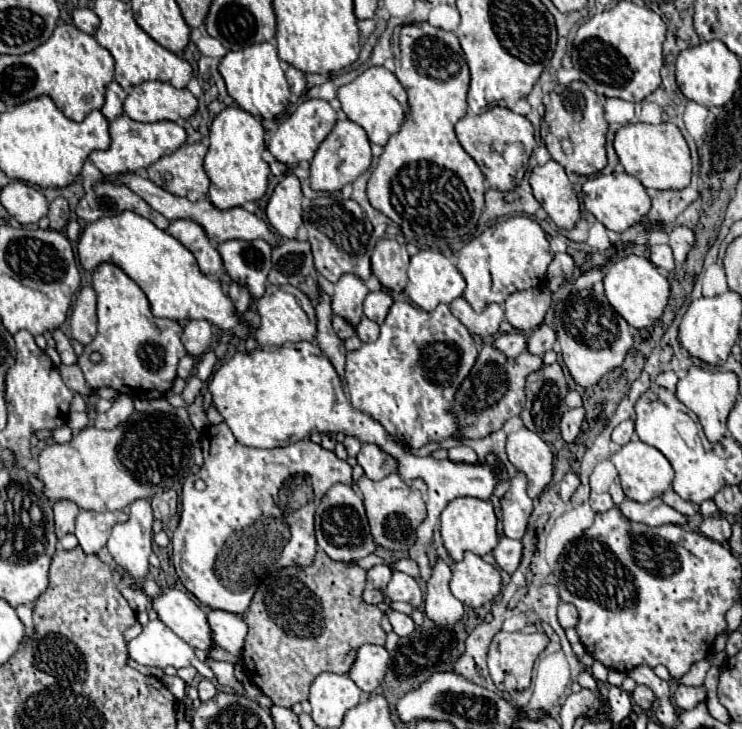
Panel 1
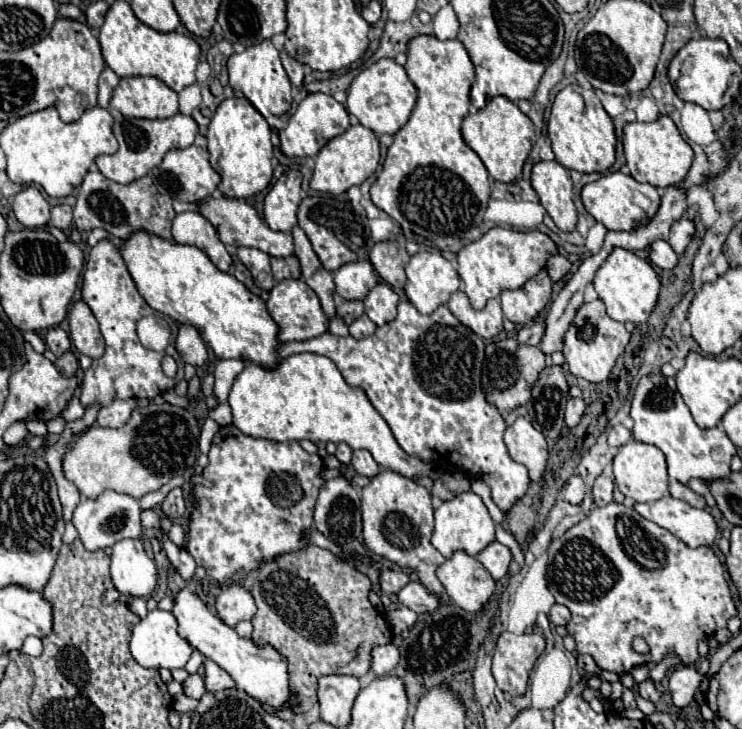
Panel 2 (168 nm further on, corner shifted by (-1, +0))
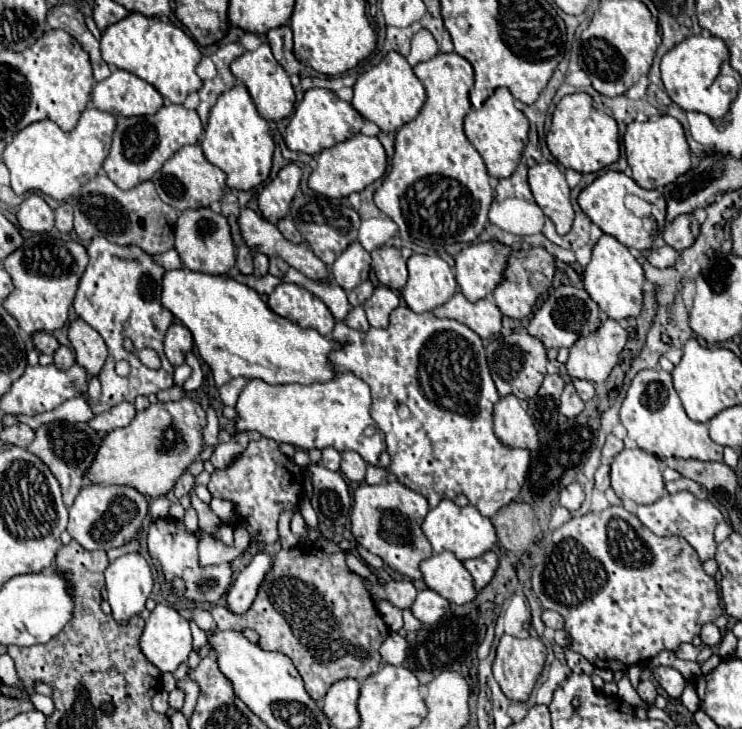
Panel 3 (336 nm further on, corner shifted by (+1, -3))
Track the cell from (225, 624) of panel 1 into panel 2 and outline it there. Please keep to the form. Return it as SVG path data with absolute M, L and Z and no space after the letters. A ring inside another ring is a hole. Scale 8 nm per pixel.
M231 584L225 586L217 596L215 610L225 624L235 626L241 620L251 620L257 612L257 606L251 592L243 584Z

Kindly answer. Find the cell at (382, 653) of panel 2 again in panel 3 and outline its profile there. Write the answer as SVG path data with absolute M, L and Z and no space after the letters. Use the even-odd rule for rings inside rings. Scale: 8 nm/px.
M391 633L391 635L383 641L383 645L381 645L381 649L379 649L379 653L381 653L381 663L383 663L383 665L401 665L403 659L405 659L405 649L407 649L405 637L401 637L399 633Z

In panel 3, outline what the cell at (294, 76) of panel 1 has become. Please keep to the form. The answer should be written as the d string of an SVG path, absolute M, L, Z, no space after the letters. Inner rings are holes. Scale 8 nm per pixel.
M289 25L267 31L267 39L277 63L287 71L287 75L297 75L301 71L301 63L293 55L293 39Z

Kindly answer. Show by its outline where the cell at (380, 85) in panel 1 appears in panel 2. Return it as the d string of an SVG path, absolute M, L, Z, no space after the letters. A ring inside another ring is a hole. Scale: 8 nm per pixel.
M383 58L373 66L365 68L349 86L347 110L357 116L359 122L371 128L377 136L395 134L411 116L417 102L417 88L409 80L405 68L397 64L393 58Z

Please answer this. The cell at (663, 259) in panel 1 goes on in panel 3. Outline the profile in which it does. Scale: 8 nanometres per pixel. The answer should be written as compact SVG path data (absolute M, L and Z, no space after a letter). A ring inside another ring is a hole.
M663 245L661 249L649 251L647 261L649 261L653 267L667 269L667 267L673 267L673 265L675 265L675 261L677 261L677 251L675 251L675 249L671 249L669 245Z

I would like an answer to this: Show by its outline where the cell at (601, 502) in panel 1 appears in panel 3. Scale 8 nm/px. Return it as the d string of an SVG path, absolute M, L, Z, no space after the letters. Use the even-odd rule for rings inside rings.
M601 465L595 473L595 487L599 491L607 491L609 489L609 467L607 465Z

